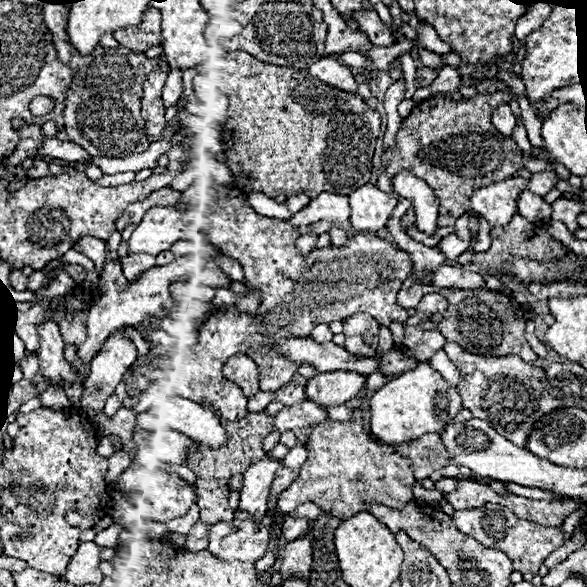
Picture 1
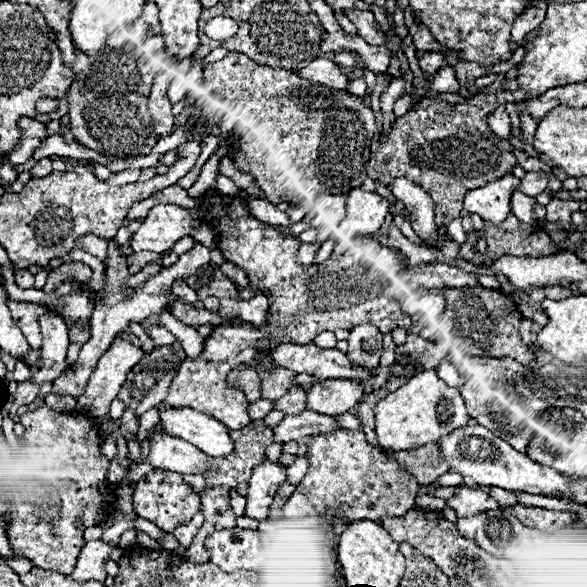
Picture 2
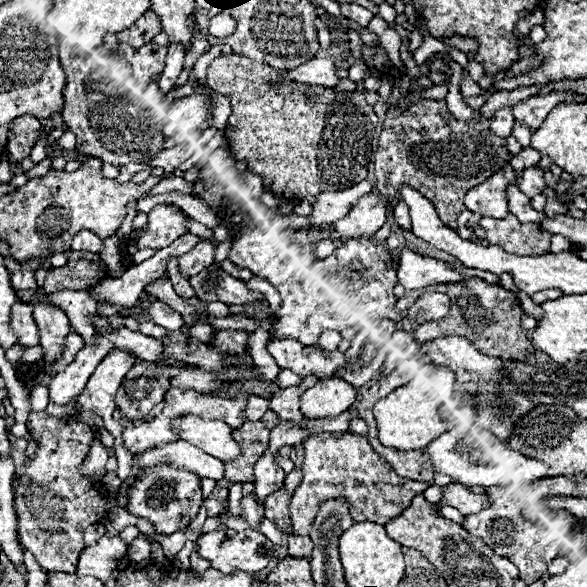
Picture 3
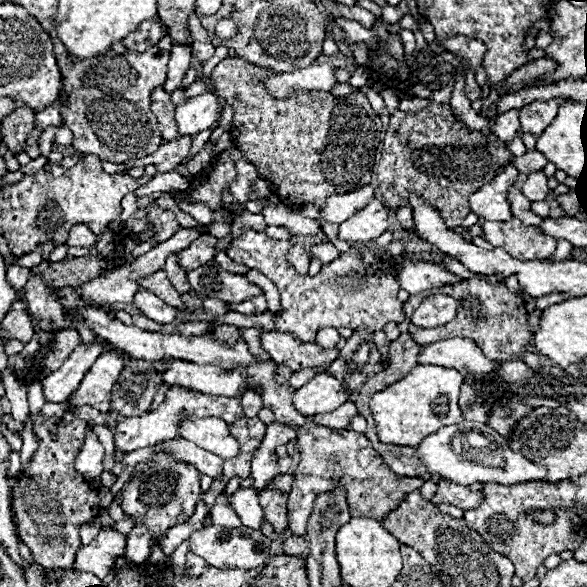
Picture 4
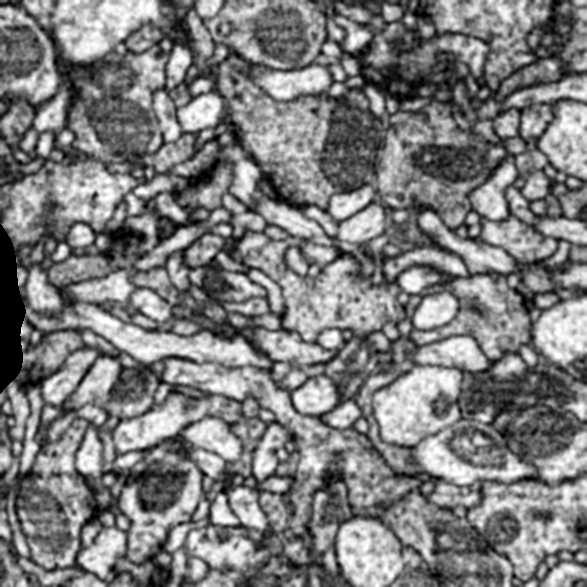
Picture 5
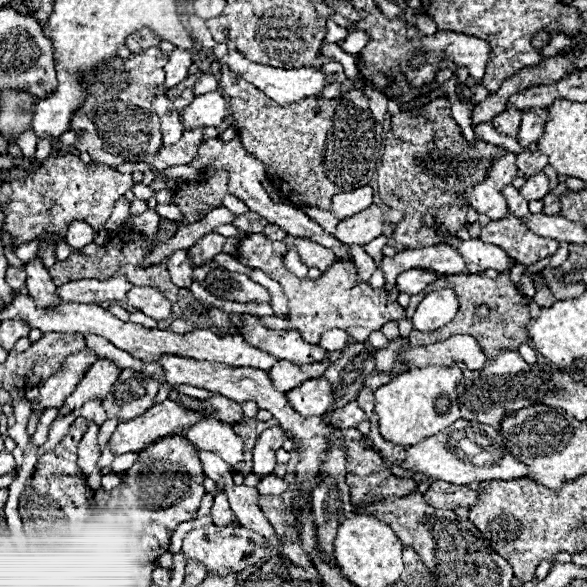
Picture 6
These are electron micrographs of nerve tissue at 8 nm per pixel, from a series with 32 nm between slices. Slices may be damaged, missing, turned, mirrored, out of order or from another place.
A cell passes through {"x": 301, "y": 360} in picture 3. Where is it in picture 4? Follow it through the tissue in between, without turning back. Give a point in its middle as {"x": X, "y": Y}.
{"x": 285, "y": 349}

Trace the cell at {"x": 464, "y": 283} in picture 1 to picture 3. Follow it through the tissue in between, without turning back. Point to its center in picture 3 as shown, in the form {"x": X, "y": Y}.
{"x": 414, "y": 272}

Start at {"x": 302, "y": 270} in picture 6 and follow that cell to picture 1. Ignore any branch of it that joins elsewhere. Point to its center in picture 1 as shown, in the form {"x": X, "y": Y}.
{"x": 306, "y": 242}

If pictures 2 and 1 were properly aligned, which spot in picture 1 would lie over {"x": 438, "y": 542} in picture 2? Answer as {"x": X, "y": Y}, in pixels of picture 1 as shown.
{"x": 435, "y": 534}

